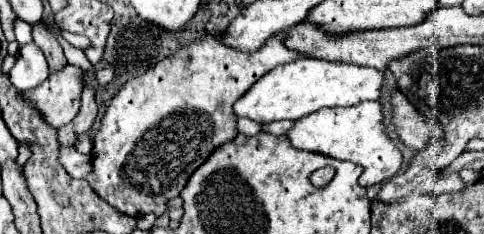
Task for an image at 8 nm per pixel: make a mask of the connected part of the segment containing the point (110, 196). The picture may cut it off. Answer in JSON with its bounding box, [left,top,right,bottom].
[86,29,308,217]

